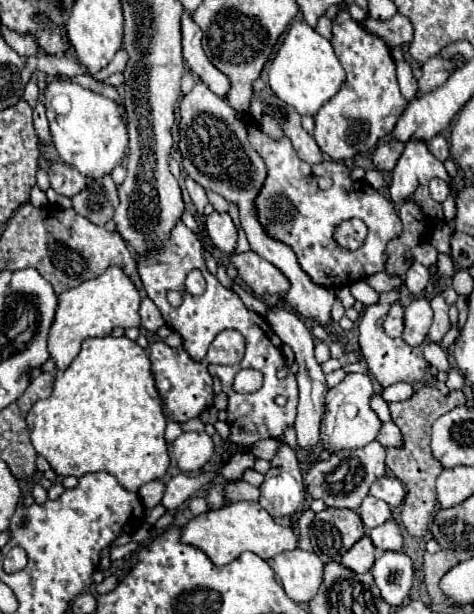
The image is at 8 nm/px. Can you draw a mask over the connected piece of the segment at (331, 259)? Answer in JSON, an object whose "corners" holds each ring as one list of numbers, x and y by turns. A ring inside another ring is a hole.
{"corners":[[247,125,249,141,253,149,267,163,267,179,257,197,259,221,265,231,291,245,295,251,301,269,321,287,349,287,355,281,361,281,373,273,383,271,385,265,385,243,401,233,401,219,389,199,385,199,379,191,375,191,367,181,351,181,349,169,337,161,323,161,317,165,309,165,301,161,289,143,289,139,273,141,261,133,257,125],[329,175,333,185,323,191,317,185,317,179],[343,219,361,219,369,227,369,235,361,249,345,251,335,245,331,233,337,223]]}

